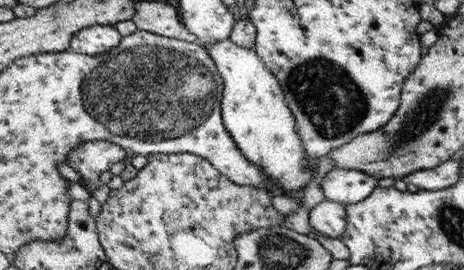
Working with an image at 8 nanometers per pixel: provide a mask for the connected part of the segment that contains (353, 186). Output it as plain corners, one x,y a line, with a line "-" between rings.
334,167
324,176
321,187
325,200
346,205
368,198
378,187
378,181
361,170

